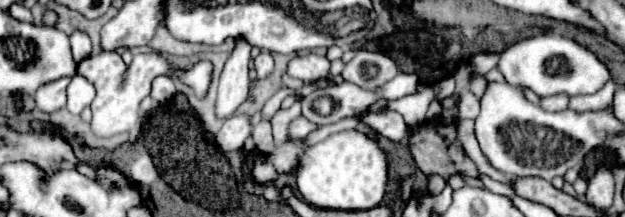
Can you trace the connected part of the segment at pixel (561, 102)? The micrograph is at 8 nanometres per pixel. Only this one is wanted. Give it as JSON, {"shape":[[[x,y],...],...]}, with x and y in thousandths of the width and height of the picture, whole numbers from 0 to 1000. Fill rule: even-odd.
{"shape":[[[893,433],[893,442],[880,442],[880,452],[864,452],[861,488],[874,498],[877,516],[896,516],[896,507],[909,498],[909,442]]]}

